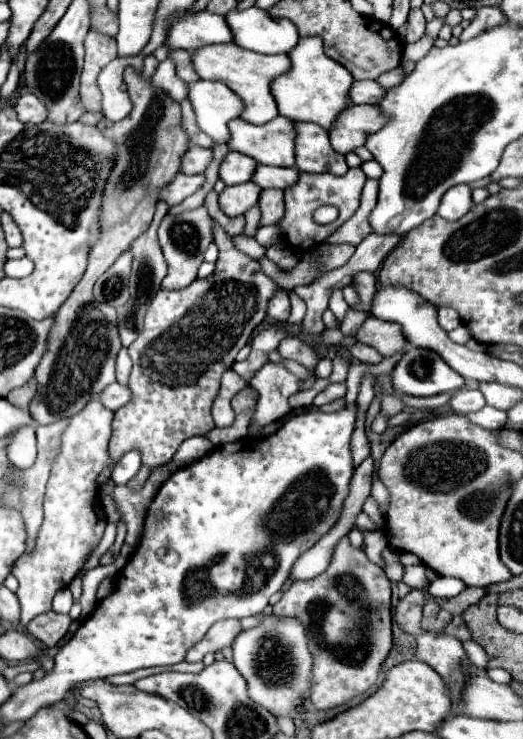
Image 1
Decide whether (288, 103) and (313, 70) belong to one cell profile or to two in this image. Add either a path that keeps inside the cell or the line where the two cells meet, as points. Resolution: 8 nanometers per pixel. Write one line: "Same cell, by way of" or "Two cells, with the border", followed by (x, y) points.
Same cell, by way of (311, 84)

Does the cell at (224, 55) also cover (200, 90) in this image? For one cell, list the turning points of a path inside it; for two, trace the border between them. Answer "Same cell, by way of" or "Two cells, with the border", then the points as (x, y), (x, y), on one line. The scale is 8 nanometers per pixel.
Two cells, with the border (200, 78), (223, 82), (233, 93), (238, 94), (243, 100), (244, 105), (240, 118)

